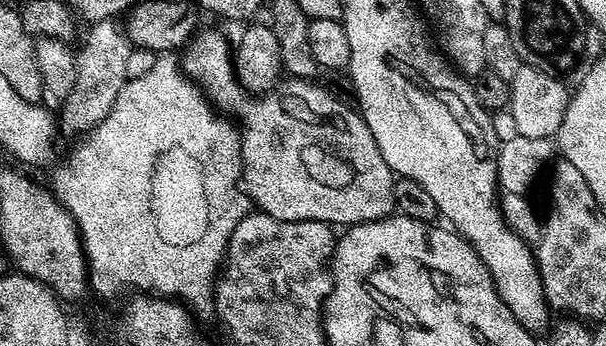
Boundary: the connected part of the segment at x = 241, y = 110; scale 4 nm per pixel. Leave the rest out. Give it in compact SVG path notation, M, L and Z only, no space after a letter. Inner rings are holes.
M200 30L192 38L191 42L182 48L181 70L224 116L230 117L242 128L243 178L241 182L252 204L262 214L269 217L277 217L281 221L321 221L322 223L330 223L332 225L338 225L338 223L343 223L342 225L354 225L356 223L368 223L369 221L386 219L388 215L396 210L395 181L397 176L385 161L385 157L381 157L381 149L377 149L377 141L373 141L373 133L369 133L369 125L363 120L363 116L359 114L354 106L346 107L341 100L334 99L325 88L318 87L318 82L310 79L293 79L290 77L276 83L272 90L260 94L258 97L252 97L247 88L243 86L236 72L233 62L233 51L229 43L227 47L226 37L219 31L202 31Z

